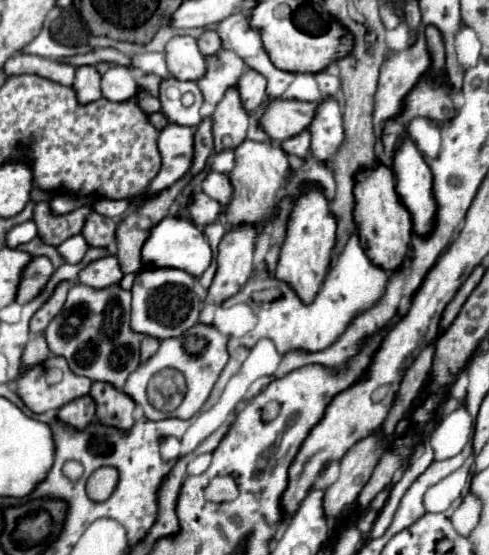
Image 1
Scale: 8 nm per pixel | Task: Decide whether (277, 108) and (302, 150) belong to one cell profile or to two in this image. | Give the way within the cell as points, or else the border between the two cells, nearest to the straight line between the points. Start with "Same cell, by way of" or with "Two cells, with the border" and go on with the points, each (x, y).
Two cells, with the border (280, 144), (284, 140), (292, 138), (292, 136), (296, 136), (296, 134), (300, 134), (302, 130), (309, 129)

